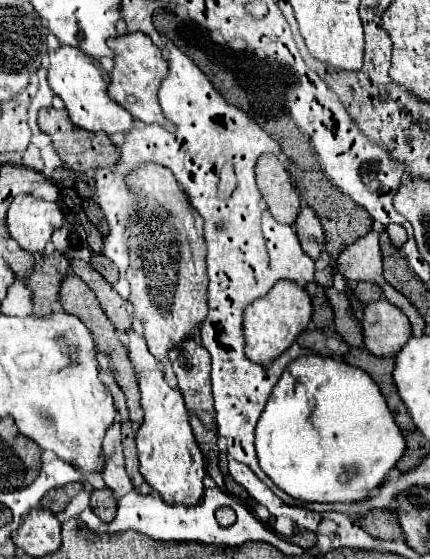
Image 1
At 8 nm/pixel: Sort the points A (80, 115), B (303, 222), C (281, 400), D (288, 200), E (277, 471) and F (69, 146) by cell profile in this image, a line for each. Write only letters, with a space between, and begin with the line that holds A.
A
B
C E
D
F

